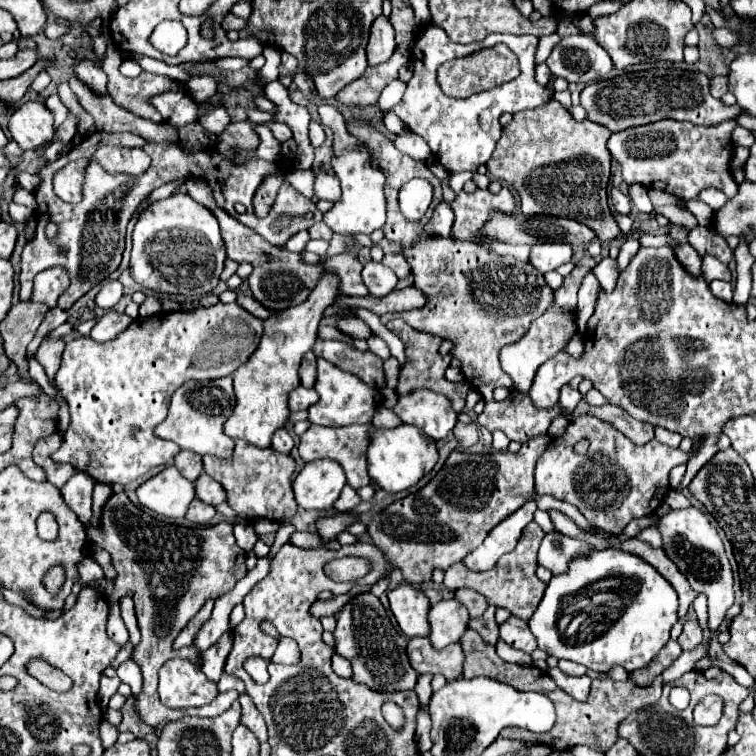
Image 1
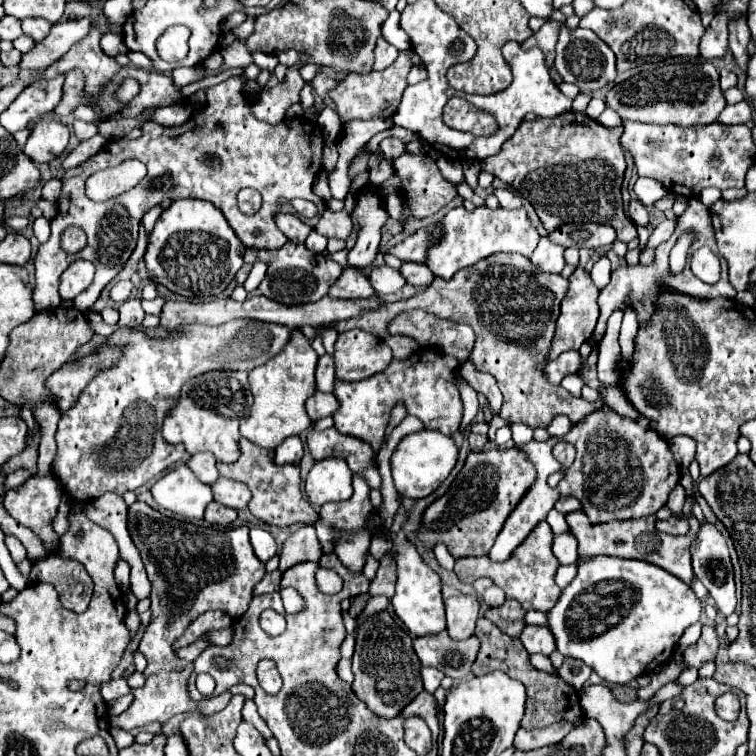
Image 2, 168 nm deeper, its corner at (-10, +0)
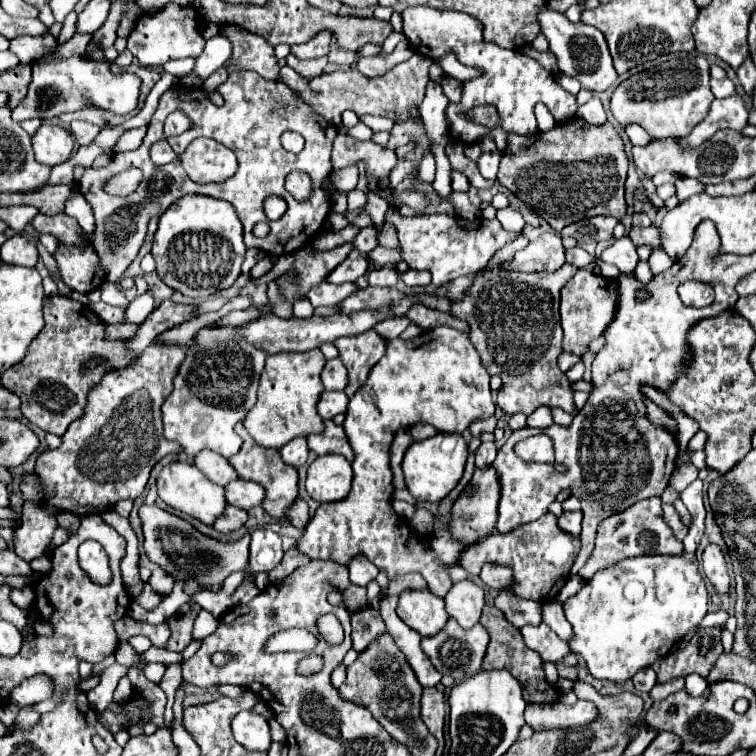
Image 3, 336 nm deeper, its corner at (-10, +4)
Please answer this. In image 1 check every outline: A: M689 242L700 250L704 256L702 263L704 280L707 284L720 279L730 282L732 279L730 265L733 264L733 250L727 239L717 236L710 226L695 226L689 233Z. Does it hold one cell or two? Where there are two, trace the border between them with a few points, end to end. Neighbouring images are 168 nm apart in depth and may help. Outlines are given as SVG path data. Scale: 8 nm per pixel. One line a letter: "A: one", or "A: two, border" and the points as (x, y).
A: two, border (704, 256), (712, 254), (729, 265)

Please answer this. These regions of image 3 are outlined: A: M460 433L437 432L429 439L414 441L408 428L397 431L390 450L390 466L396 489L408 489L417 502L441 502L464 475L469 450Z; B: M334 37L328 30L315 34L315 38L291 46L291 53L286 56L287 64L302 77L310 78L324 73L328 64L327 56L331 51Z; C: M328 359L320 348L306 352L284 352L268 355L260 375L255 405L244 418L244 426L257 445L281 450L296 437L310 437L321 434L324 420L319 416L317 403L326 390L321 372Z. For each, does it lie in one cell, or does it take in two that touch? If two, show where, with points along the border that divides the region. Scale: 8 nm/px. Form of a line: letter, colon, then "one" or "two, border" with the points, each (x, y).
A: two, border (414, 441), (402, 456), (401, 468), (406, 487)
B: two, border (291, 52), (304, 59), (323, 56), (326, 58)
C: one

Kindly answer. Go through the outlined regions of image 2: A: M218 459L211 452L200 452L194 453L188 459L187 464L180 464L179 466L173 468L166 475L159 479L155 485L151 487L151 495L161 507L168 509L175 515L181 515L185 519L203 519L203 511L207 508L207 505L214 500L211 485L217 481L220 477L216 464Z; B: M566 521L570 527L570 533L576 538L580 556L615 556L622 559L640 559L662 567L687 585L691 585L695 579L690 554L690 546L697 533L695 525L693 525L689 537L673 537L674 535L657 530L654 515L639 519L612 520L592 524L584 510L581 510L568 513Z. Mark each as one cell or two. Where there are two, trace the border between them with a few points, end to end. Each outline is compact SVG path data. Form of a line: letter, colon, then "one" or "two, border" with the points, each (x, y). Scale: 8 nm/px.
A: two, border (187, 464), (186, 466), (202, 482), (209, 486)
B: one

